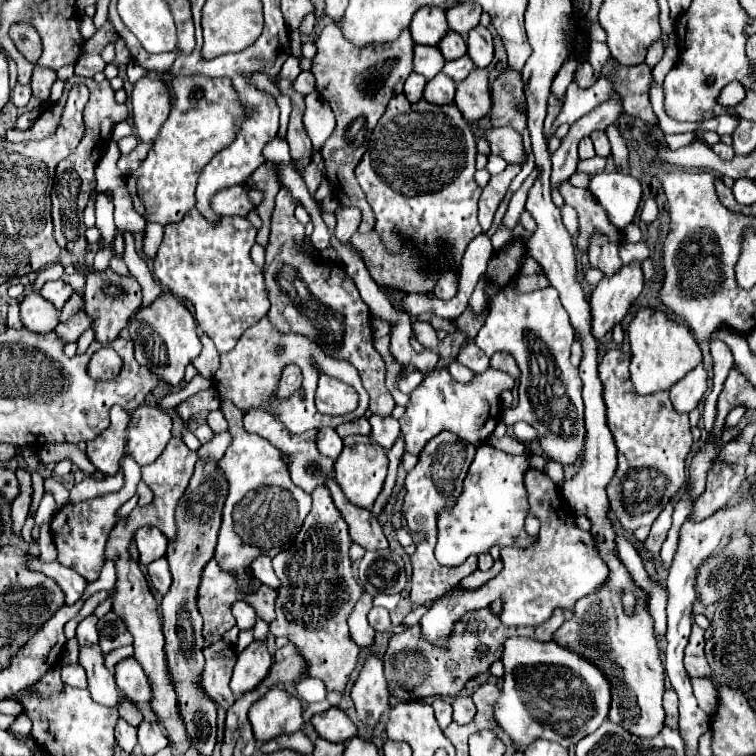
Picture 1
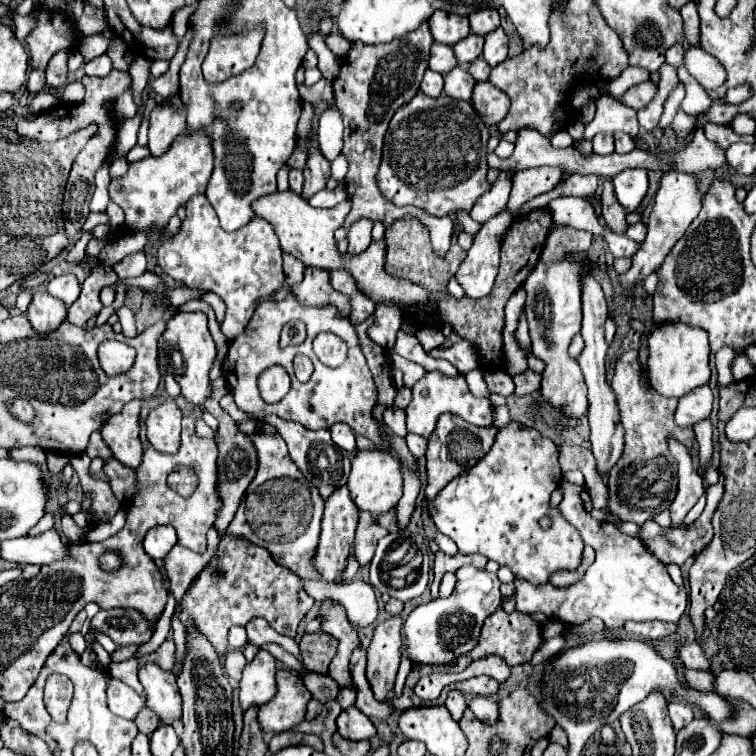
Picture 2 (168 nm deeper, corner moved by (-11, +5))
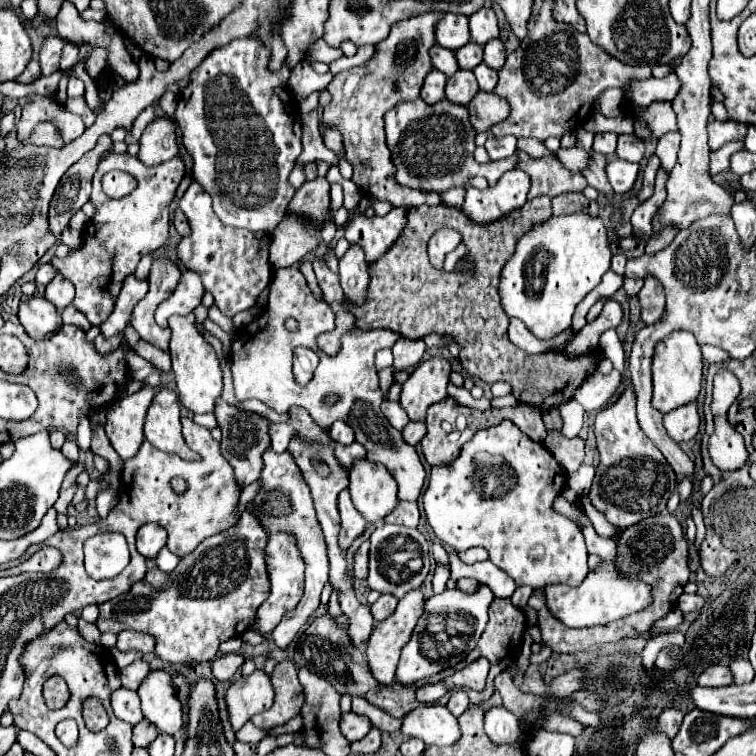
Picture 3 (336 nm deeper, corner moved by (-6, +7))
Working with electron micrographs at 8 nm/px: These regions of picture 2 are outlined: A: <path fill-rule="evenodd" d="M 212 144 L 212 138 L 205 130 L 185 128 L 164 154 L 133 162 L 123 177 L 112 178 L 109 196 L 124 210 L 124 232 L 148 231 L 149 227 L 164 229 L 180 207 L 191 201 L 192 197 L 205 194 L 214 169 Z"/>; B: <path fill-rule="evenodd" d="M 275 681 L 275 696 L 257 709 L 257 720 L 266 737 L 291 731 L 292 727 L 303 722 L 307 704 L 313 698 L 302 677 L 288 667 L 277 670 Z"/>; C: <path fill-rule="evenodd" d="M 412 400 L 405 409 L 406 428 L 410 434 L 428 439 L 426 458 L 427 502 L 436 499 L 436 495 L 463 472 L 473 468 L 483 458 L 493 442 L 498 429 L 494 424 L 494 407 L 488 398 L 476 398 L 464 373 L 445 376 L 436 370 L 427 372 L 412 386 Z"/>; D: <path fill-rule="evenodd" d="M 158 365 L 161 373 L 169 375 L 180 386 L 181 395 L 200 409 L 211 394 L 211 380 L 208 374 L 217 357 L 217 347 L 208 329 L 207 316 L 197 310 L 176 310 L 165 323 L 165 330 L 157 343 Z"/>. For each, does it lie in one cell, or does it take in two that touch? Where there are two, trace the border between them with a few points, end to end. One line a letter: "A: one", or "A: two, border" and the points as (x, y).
A: one
B: one
C: two, border (493, 425), (474, 425), (453, 413), (446, 412), (437, 420), (435, 428), (428, 439)
D: one

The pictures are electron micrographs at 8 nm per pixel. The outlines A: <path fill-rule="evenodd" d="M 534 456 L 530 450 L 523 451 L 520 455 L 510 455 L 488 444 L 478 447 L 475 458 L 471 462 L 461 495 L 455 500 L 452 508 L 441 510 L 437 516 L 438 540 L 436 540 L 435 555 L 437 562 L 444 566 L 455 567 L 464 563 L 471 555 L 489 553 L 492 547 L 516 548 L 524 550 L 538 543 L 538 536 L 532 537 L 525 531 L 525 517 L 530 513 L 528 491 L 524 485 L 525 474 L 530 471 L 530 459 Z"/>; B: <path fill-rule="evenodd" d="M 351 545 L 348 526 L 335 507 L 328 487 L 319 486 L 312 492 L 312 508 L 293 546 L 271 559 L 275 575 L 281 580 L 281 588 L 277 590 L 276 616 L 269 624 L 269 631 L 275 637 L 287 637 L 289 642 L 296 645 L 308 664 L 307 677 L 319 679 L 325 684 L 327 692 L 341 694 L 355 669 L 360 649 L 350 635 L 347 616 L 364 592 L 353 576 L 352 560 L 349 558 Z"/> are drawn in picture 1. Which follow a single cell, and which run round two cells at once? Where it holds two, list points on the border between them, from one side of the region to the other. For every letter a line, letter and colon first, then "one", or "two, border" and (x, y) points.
A: one
B: one

